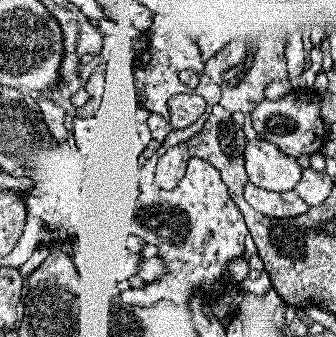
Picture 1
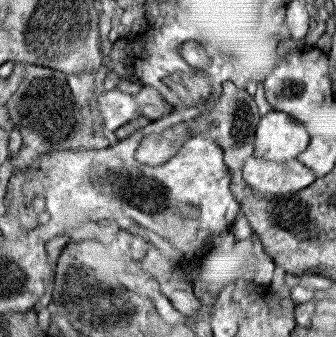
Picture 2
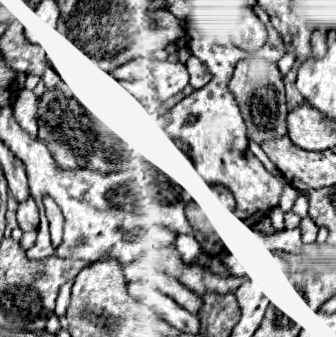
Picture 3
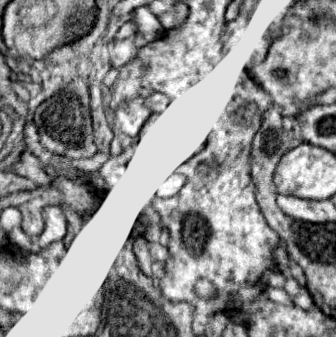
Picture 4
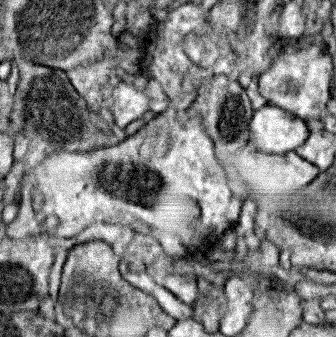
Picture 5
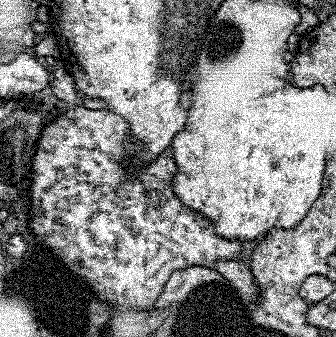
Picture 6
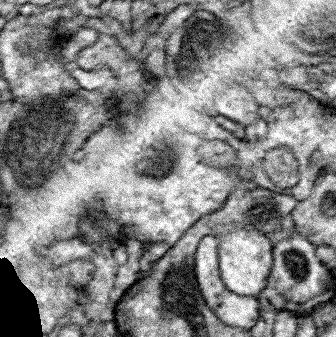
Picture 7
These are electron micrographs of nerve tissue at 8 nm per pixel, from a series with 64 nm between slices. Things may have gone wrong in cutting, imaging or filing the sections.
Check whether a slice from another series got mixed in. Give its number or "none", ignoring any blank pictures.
6

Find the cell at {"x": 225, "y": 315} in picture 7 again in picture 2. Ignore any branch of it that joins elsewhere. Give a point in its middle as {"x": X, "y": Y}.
{"x": 323, "y": 152}

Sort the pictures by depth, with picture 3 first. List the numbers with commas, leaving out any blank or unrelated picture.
3, 5, 2, 1, 7, 4

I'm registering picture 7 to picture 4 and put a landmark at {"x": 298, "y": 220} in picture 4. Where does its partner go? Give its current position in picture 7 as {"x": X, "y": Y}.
{"x": 195, "y": 261}

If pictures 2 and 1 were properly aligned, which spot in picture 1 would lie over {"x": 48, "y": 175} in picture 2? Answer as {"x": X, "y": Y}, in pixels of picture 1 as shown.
{"x": 28, "y": 197}

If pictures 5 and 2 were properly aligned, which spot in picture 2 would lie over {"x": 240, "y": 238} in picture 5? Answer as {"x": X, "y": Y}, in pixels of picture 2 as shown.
{"x": 236, "y": 242}

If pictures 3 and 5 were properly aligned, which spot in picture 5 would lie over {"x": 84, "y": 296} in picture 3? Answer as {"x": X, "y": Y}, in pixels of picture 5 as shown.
{"x": 76, "y": 275}

